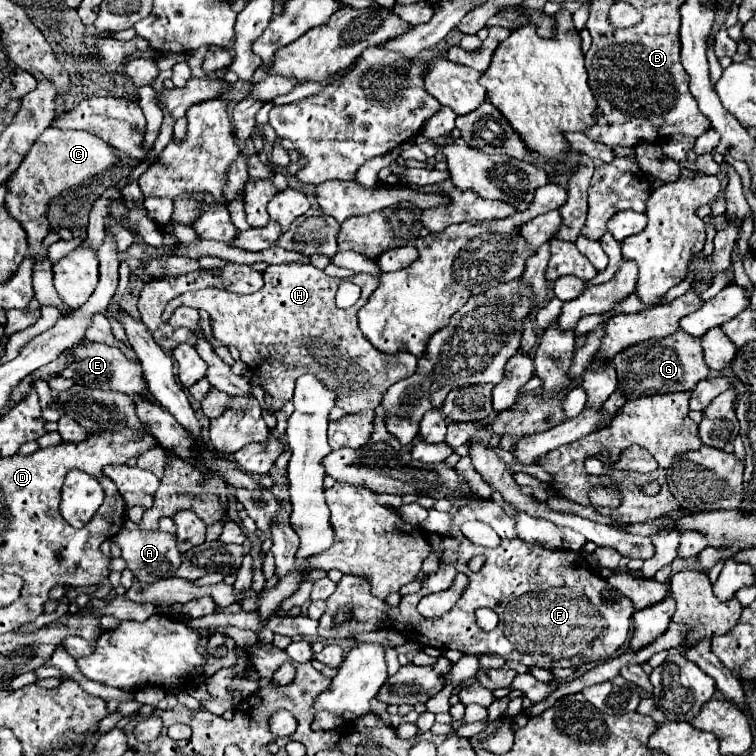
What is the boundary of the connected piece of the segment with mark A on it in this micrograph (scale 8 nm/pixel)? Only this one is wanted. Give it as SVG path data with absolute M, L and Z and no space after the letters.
M122 528L112 540L118 542L118 546L122 548L122 558L126 560L126 568L140 582L146 582L146 584L154 584L158 580L172 578L176 568L182 562L180 552L176 548L174 534L168 534L162 530L126 530L126 528Z

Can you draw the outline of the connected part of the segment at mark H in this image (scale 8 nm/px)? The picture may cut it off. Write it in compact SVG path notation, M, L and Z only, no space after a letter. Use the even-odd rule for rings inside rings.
M282 264L282 272L274 272L274 270L266 270L266 272L264 272L264 286L262 286L258 292L254 292L254 294L236 294L236 292L230 292L230 290L224 290L224 288L214 288L214 286L204 288L204 290L196 290L196 292L184 292L184 294L180 294L178 298L174 298L172 302L166 304L162 318L168 320L178 306L190 306L190 308L206 310L206 312L210 314L210 318L212 318L212 332L214 332L214 338L216 338L216 340L228 342L228 346L236 346L236 348L240 350L242 362L246 362L252 370L256 370L256 368L258 368L258 370L270 370L272 378L270 378L268 382L264 382L262 388L272 394L272 410L280 410L288 400L292 400L294 380L296 380L300 374L304 374L304 372L314 372L328 388L332 388L332 390L338 394L338 402L336 402L336 404L338 404L340 408L344 408L348 414L358 414L358 412L364 412L364 410L374 410L374 408L382 402L382 396L386 394L386 390L388 390L394 382L398 382L398 380L414 374L414 370L416 370L416 356L410 354L410 352L406 352L406 350L404 350L404 352L396 352L396 354L384 354L384 352L380 352L378 348L374 348L374 346L370 344L370 340L366 340L366 336L364 336L364 334L360 332L360 328L358 328L356 312L358 312L360 306L366 302L366 290L376 290L376 288L378 288L378 284L380 284L380 274L376 274L376 276L372 276L372 274L354 274L354 276L350 276L348 280L356 282L356 284L362 288L360 300L356 302L356 306L352 306L352 308L348 308L348 310L340 310L340 308L336 308L336 304L334 304L334 294L336 294L336 290L338 290L338 286L340 286L340 278L326 276L324 270L318 270L318 268L314 268L312 264Z

